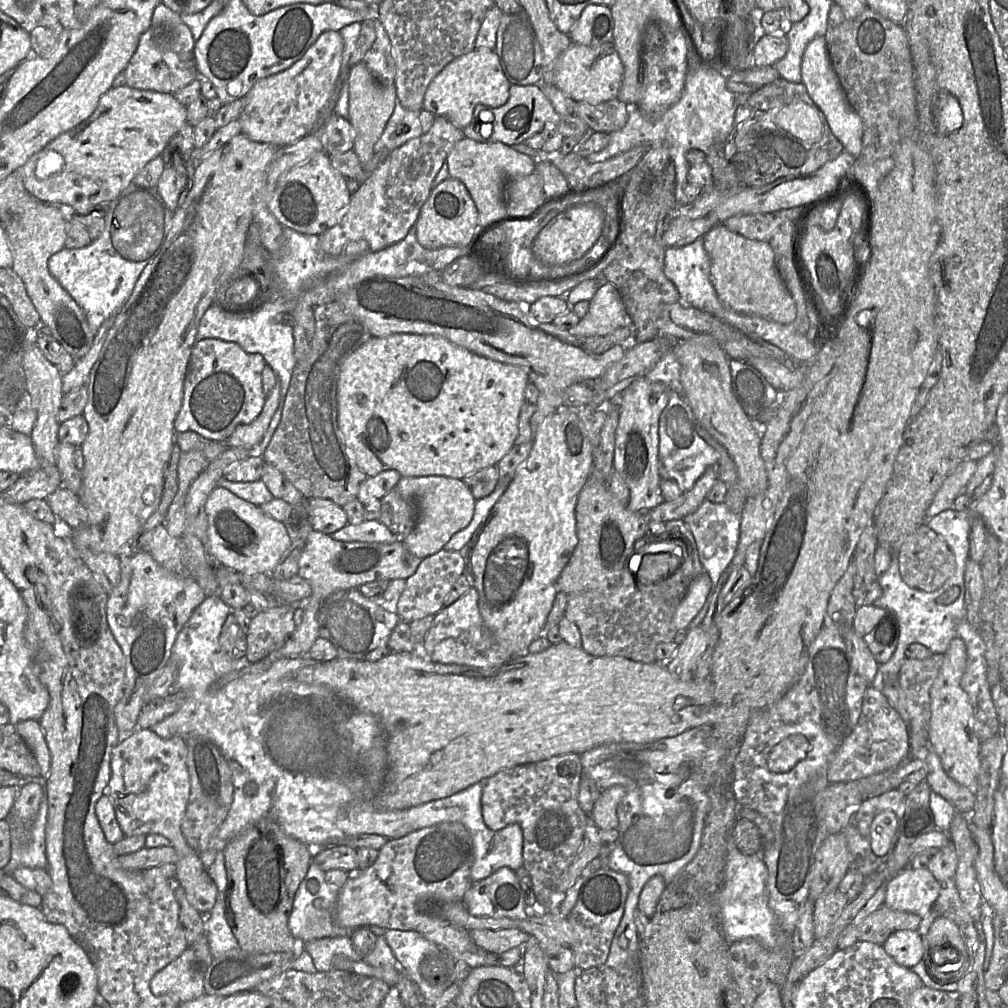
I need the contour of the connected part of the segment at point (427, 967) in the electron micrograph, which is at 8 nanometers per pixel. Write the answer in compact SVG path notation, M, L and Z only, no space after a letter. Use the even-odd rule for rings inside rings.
M389 930L384 934L387 944L391 948L402 973L407 974L418 986L425 1001L434 1001L452 984L455 983L455 960L445 949L426 939L416 931Z

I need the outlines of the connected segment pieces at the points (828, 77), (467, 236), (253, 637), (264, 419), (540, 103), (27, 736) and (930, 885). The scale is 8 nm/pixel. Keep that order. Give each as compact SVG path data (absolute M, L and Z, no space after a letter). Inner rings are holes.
M824 36L814 38L806 46L801 62L801 78L809 96L824 114L833 135L842 143L844 151L859 157L862 150L862 120L846 99L832 67Z
M449 177L432 189L415 224L418 243L430 250L444 247L468 247L480 238L479 214L466 186Z
M279 604L251 619L247 633L247 663L257 663L280 649L297 629L294 605Z
M277 379L275 387L266 397L260 415L250 424L238 426L224 444L228 447L243 447L246 449L252 449L259 444L279 406L280 396L280 380Z
M511 85L509 89L509 98L504 105L498 108L491 108L483 105L477 106L474 110L472 121L462 131L465 138L480 143L499 142L512 147L524 143L534 134L540 133L546 125L556 126L564 137L586 136L587 133L593 132L580 118L574 115L563 116L558 114L539 85ZM486 123L491 123L493 128L493 132L488 138L485 138L481 134L482 125Z
M22 721L16 725L16 729L36 758L40 767L40 777L46 780L51 769L51 754L40 722Z
M907 867L888 882L883 905L923 918L936 901L939 890L939 883L930 870Z

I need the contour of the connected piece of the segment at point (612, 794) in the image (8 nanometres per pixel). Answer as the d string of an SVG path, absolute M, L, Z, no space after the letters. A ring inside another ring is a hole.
M615 785L601 791L590 813L590 820L599 830L617 828L617 808L625 794L625 788L620 785Z

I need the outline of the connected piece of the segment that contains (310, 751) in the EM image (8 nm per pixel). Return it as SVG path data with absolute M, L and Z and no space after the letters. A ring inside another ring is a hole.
M219 595L207 596L204 602L194 610L190 619L177 636L172 654L172 659L178 664L178 677L175 681L174 688L176 688L177 691L186 691L188 693L187 700L177 712L156 723L150 728L155 734L165 739L169 739L174 736L179 736L185 740L192 737L206 738L220 749L230 766L234 786L233 801L227 817L210 840L210 850L214 851L215 854L219 851L224 851L224 848L234 837L240 834L248 826L262 819L273 820L285 831L286 834L312 848L343 845L342 842L345 841L345 839L361 834L377 834L382 835L387 839L400 838L415 830L430 827L438 823L459 822L462 823L469 831L474 845L474 861L470 870L472 883L478 882L490 876L499 868L508 867L513 871L516 871L523 866L523 832L521 827L518 824L513 823L503 829L494 831L491 830L484 822L481 810L483 782L478 782L476 784L474 783L452 795L432 800L408 809L387 811L378 808L374 802L374 798L384 783L385 775L388 769L388 756L386 751L387 735L379 721L371 714L362 711L355 711L349 703L343 700L329 687L306 684L298 681L295 677L297 671L303 667L318 662L308 656L300 658L282 658L273 663L271 667L263 673L239 674L239 668L246 665L244 664L245 661L231 660L221 651L219 646L219 637L222 627L231 612L232 609L221 599Z

